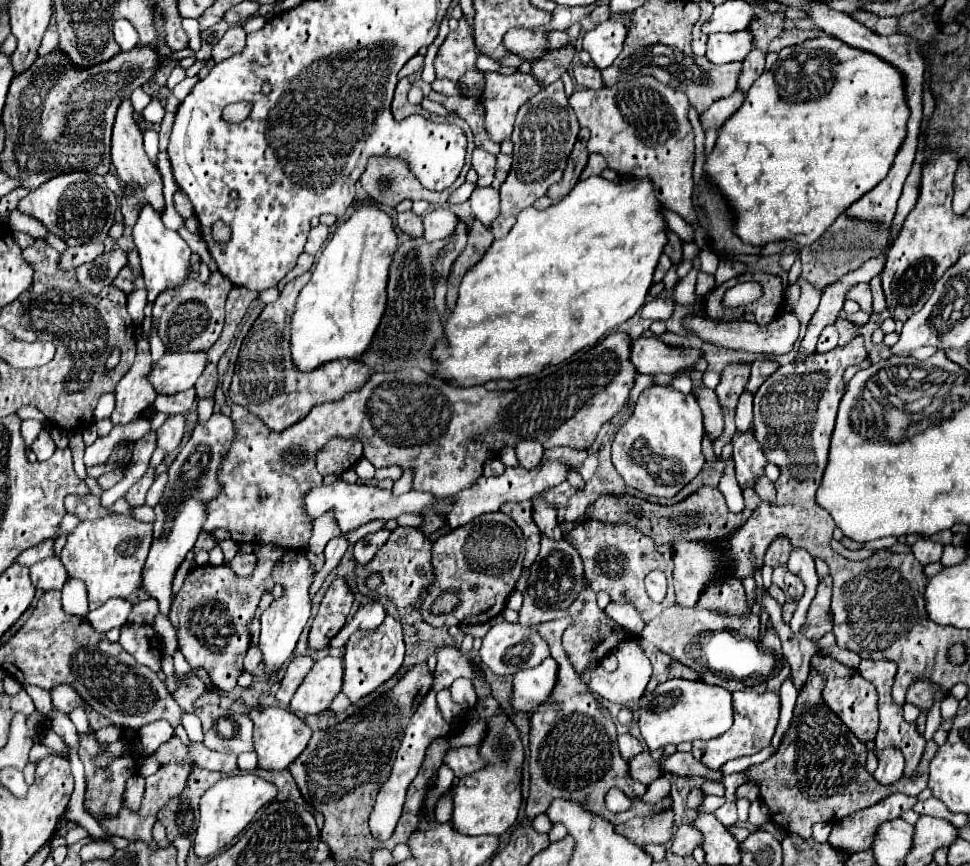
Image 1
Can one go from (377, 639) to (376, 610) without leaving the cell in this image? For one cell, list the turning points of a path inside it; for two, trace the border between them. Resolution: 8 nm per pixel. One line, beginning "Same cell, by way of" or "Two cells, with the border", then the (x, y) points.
Two cells, with the border (345, 646), (352, 634), (375, 630), (382, 624), (387, 615)

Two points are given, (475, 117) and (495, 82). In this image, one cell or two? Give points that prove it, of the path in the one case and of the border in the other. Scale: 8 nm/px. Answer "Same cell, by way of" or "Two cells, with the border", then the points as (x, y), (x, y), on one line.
Two cells, with the border (479, 98), (485, 110), (485, 129), (488, 133), (489, 139), (492, 140), (492, 142), (499, 143)

